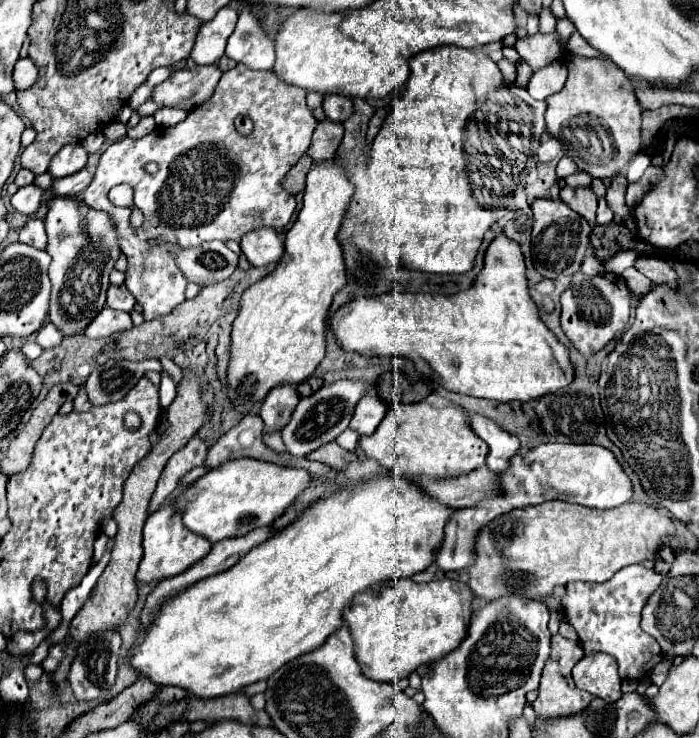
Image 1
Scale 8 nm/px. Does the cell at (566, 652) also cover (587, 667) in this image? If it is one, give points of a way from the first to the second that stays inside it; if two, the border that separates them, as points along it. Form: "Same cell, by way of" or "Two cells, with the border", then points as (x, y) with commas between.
Two cells, with the border (585, 655), (576, 664), (576, 666), (574, 666), (571, 675), (574, 679), (574, 684), (580, 690), (585, 690), (586, 692), (592, 694), (593, 697)

